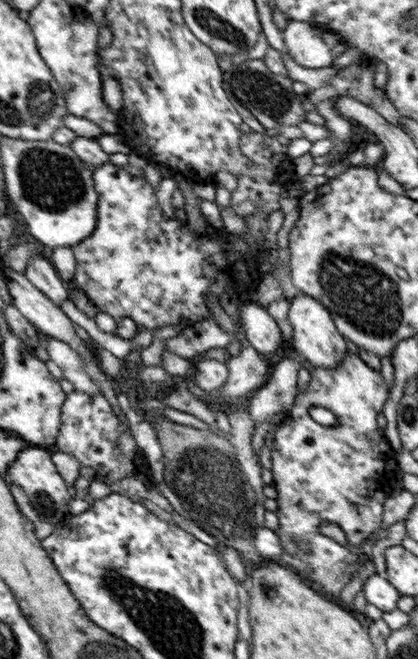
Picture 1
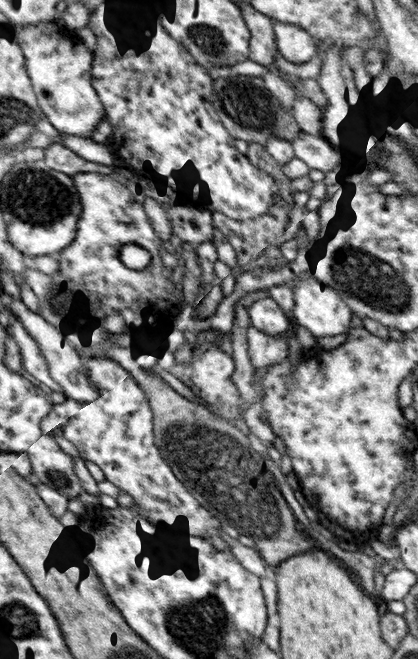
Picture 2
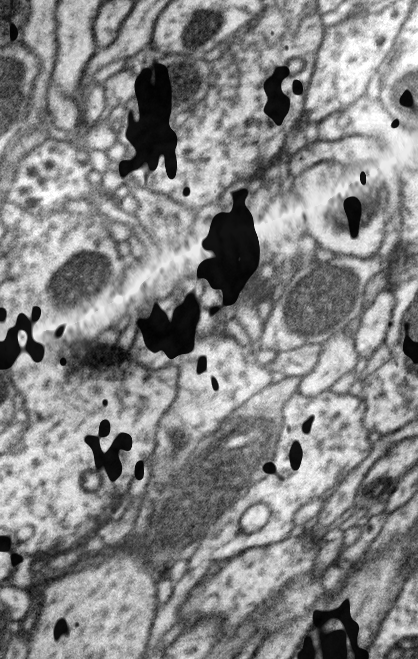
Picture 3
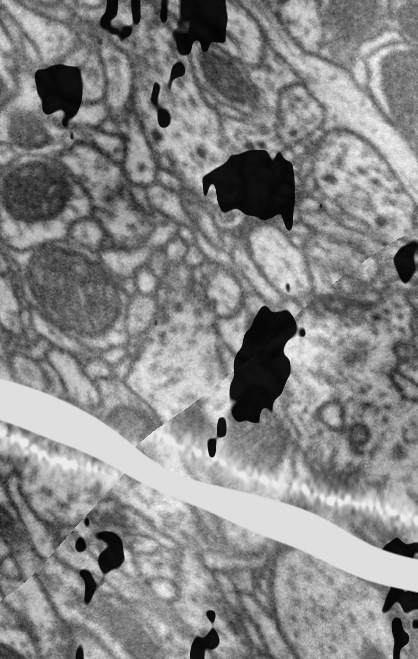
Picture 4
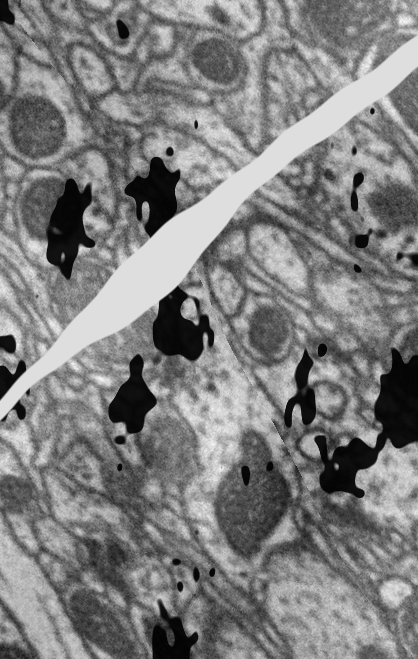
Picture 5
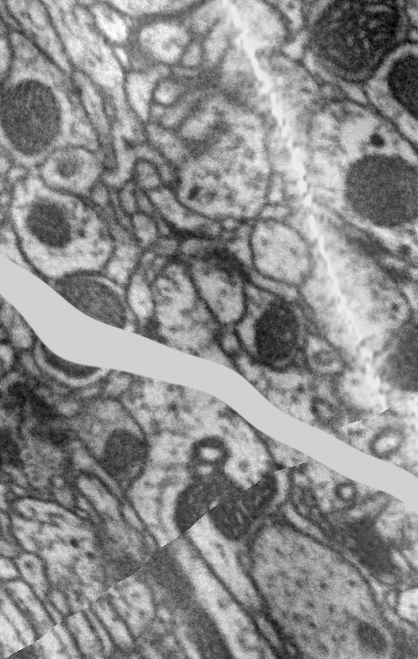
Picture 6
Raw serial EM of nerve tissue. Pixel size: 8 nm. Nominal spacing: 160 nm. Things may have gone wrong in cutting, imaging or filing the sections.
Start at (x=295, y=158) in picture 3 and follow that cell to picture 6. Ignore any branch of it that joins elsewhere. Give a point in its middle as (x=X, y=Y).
(x=39, y=108)

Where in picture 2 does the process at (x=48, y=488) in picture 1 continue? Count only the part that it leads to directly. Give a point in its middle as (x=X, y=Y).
(x=54, y=466)

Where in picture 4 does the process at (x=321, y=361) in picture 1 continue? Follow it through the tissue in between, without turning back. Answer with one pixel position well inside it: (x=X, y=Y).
(x=285, y=265)

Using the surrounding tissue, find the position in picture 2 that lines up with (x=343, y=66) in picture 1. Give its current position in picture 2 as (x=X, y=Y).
(x=329, y=82)

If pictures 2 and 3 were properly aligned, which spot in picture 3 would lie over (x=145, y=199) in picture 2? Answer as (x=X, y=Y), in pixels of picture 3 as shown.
(x=276, y=188)

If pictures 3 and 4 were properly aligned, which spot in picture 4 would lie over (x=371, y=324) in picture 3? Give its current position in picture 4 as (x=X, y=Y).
(x=18, y=312)

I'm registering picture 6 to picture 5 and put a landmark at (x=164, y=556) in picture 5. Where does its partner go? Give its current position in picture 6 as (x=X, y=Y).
(x=125, y=568)

